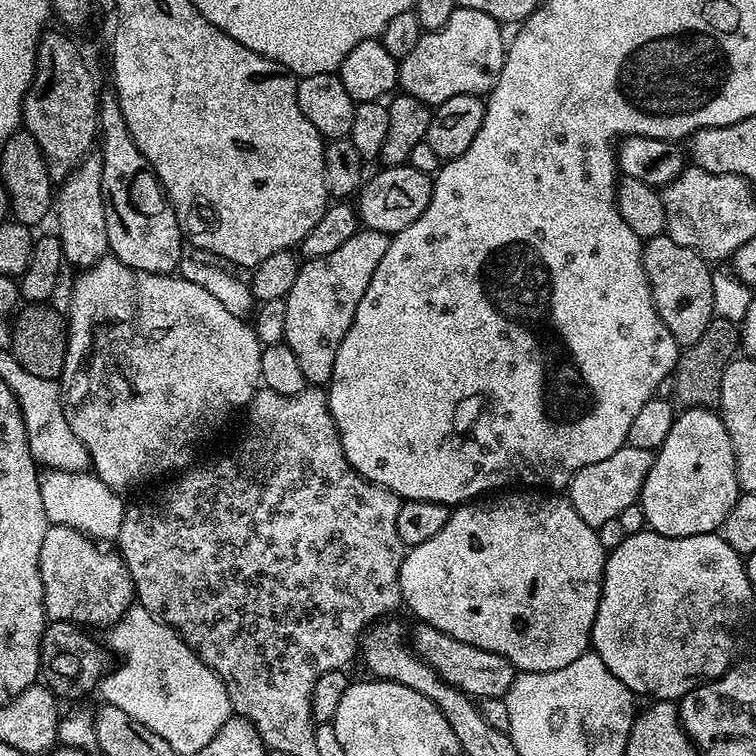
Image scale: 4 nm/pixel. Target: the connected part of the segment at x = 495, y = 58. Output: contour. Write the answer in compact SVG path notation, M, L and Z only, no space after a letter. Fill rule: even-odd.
M458 6L444 28L439 28L437 32L424 32L412 53L399 61L398 84L403 95L435 106L458 94L480 96L491 92L504 65L506 36L504 40L503 31L505 29L500 21L490 18L490 14Z

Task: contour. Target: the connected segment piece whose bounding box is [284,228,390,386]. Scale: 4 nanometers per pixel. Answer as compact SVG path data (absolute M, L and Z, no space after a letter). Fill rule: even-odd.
M369 228L357 230L343 246L325 256L314 256L305 259L300 266L298 278L294 278L294 286L290 286L286 302L286 334L284 343L294 350L294 358L302 369L305 381L312 386L327 385L334 374L334 358L338 358L338 346L342 346L342 338L346 338L346 330L354 322L354 314L358 310L358 302L362 302L362 294L366 294L366 286L370 286L370 278L374 278L374 270L378 270L378 262L382 262L388 249L390 236L387 232L375 232Z

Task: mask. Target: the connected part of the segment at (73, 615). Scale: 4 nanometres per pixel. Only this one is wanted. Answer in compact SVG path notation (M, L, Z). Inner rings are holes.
M54 524L46 530L46 538L42 538L42 554L38 554L38 570L44 591L44 615L49 621L65 620L67 624L107 630L133 607L136 587L132 584L130 570L115 551L103 552L100 548L103 547L97 541L70 526Z

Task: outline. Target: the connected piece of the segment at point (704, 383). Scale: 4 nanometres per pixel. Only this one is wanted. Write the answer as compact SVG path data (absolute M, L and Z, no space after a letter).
M712 319L706 326L706 330L702 330L702 338L698 338L698 342L687 345L681 351L680 357L676 359L676 367L673 368L670 377L673 392L671 395L674 397L675 403L681 409L715 409L720 403L722 374L729 362L737 355L740 347L740 328L730 321Z

